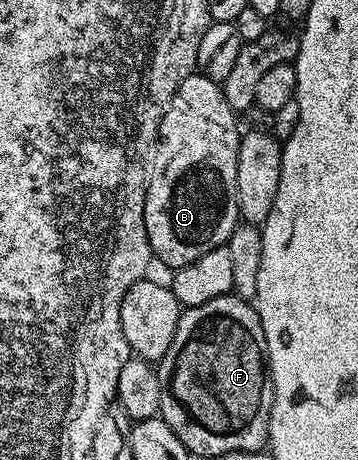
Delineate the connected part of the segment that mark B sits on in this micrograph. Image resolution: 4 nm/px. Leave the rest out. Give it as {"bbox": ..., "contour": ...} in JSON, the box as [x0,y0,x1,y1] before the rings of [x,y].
{"bbox":[143,73,241,269],"contour":[[[192,73],[189,77],[185,77],[175,90],[175,95],[171,98],[171,104],[163,112],[163,119],[159,123],[157,142],[149,159],[149,178],[146,180],[147,196],[145,197],[143,216],[145,217],[145,229],[154,258],[158,262],[160,259],[165,266],[171,267],[170,269],[178,269],[189,265],[193,261],[197,261],[197,257],[205,257],[205,253],[209,253],[209,249],[224,246],[233,233],[233,229],[240,222],[239,206],[237,205],[237,153],[239,152],[241,130],[239,131],[238,125],[235,124],[235,119],[237,119],[236,112],[232,111],[225,101],[222,86],[214,83],[211,79],[206,79],[202,73]]]}

